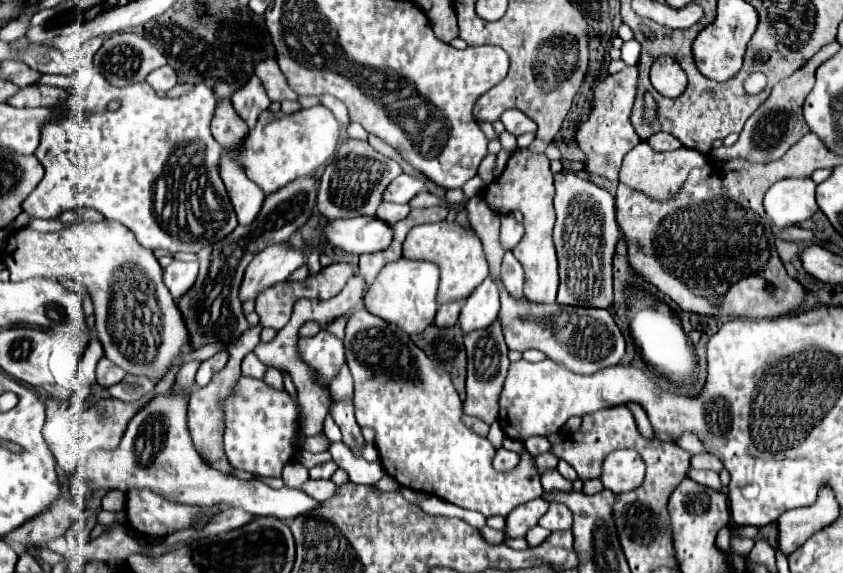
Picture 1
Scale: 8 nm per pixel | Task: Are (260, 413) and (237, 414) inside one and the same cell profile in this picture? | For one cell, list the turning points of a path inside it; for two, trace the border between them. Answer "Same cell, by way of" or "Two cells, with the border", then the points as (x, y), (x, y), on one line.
Same cell, by way of (248, 422)

